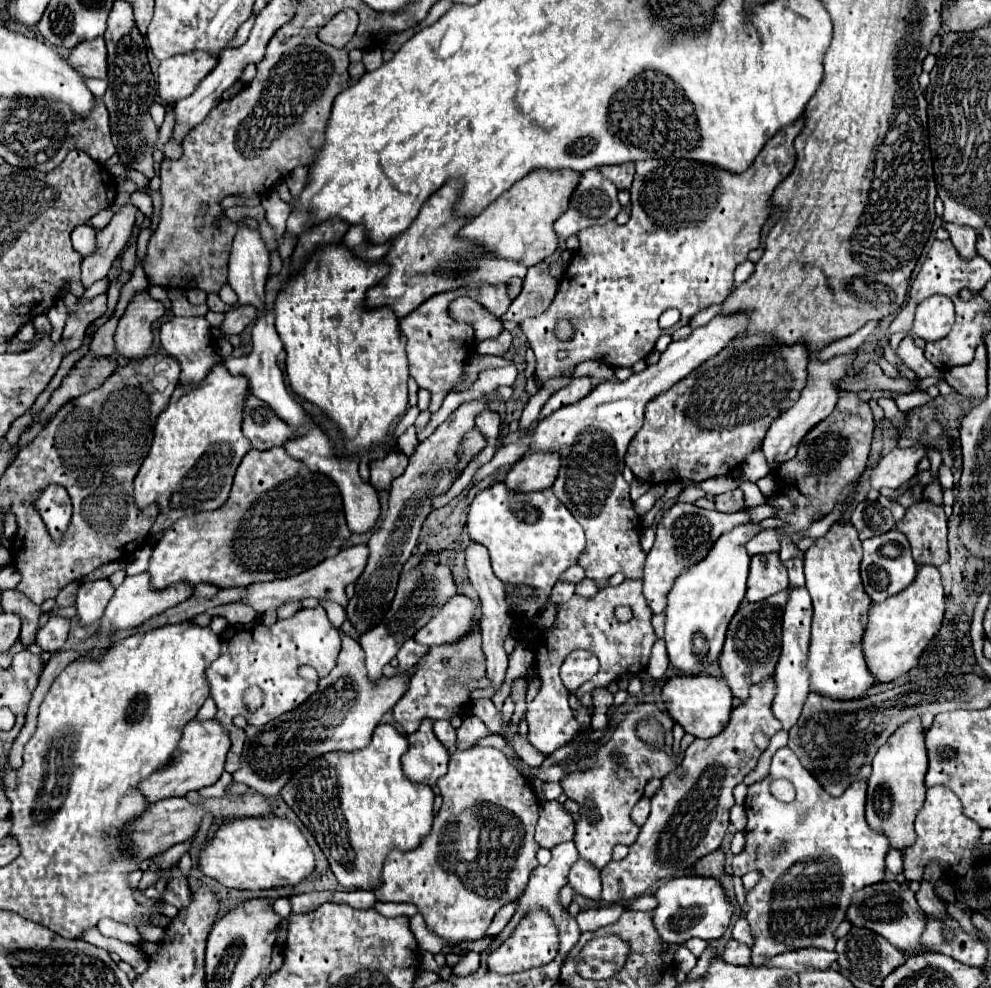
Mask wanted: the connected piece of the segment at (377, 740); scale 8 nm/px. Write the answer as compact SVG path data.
M379 724L369 746L353 752L333 750L319 758L313 758L303 768L299 768L281 790L281 798L315 836L319 848L329 860L333 874L337 876L337 882L345 890L357 888L373 890L379 884L385 856L393 848L397 850L417 848L421 838L431 832L435 794L429 786L411 782L403 774L401 756L405 754L407 746L409 746L407 736L397 732L397 728L393 728L391 724Z

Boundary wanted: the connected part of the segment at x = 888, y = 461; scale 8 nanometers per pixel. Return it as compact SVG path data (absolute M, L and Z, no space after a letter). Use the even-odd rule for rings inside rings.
M921 444L907 448L907 450L891 450L887 452L881 462L871 472L871 488L899 488L901 484L909 482L917 474L919 460L927 454L927 448Z

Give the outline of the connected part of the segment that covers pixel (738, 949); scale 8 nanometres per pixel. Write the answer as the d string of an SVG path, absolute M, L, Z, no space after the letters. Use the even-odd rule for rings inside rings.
M729 940L725 946L725 952L721 954L723 960L731 962L731 964L743 964L743 966L751 966L751 950L749 946L737 942L737 940Z

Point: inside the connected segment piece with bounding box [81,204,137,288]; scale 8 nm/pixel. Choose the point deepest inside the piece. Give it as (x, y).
(111, 240)

